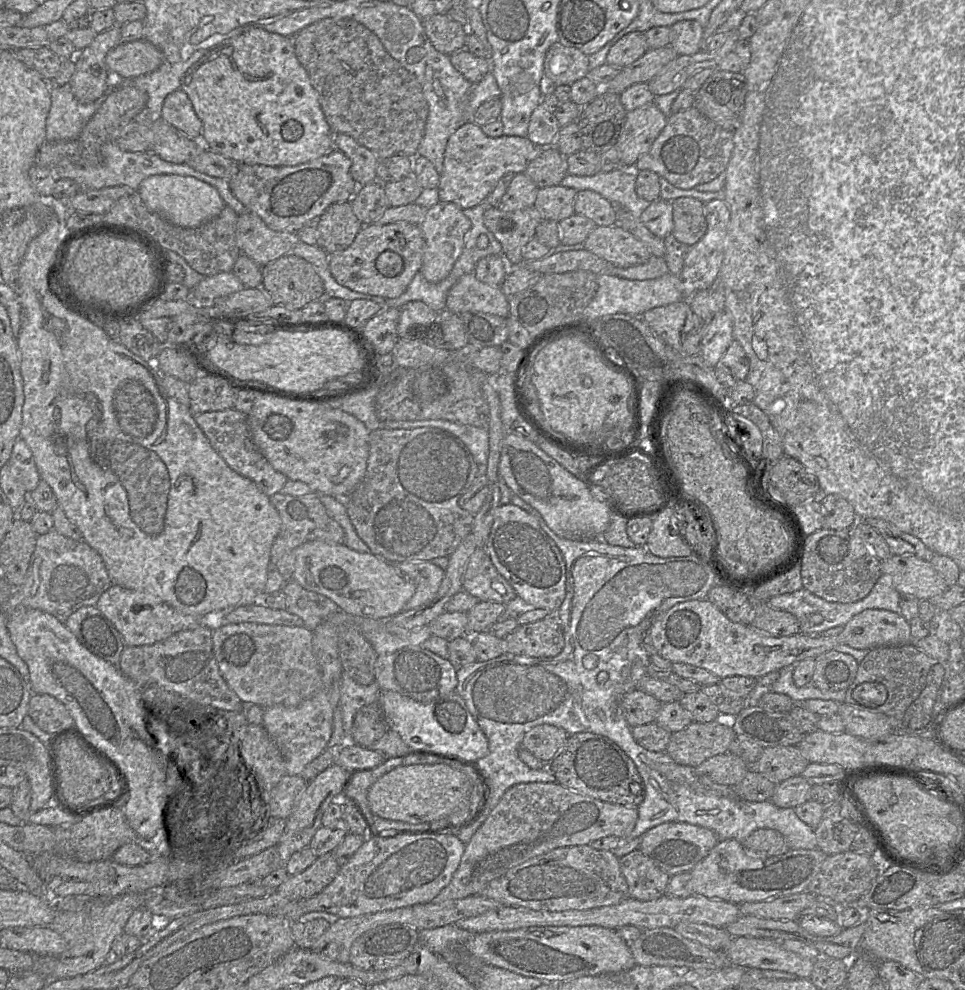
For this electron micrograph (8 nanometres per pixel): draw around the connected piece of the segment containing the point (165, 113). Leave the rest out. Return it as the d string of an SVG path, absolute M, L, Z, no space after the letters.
M178 89L167 95L163 102L161 118L189 138L201 139L202 122L183 90Z

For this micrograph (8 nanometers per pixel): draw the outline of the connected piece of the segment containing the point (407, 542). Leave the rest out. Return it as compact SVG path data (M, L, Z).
M440 428L377 429L370 432L370 454L365 476L353 491L342 499L356 533L371 549L372 554L393 564L406 561L431 561L437 557L450 557L465 537L471 533L474 521L474 514L459 505L460 497L467 492L478 475L478 465L471 452L458 437Z

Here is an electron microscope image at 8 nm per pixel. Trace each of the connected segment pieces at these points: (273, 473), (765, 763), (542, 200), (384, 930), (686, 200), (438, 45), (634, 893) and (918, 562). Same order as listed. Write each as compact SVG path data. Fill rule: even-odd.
M227 409L205 412L193 415L193 417L211 446L232 470L252 480L268 497L281 492L288 478L283 473L275 470L253 443L248 427L247 415L236 409Z
M787 745L764 748L752 768L775 784L779 784L789 778L801 775L808 764L808 760L797 746Z
M562 184L538 189L534 207L542 219L561 221L574 212L577 190Z
M401 923L377 926L358 937L351 946L349 963L366 970L399 966L419 945L419 930Z
M680 197L672 201L673 236L686 246L693 246L707 231L704 204L693 197Z
M434 13L423 20L425 32L437 51L451 56L466 46L467 27L446 13Z
M639 849L619 858L619 864L630 898L650 901L665 894L671 876Z
M891 555L881 562L882 574L892 577L899 594L910 594L920 600L943 593L948 585L930 562L915 555Z

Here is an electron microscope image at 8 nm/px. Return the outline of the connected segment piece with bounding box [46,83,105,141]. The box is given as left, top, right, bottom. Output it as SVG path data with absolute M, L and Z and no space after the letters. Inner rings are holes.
M69 83L56 86L50 85L51 107L46 118L46 140L68 141L79 137L89 119L97 112L105 100L105 96L92 103L82 103L75 98Z

